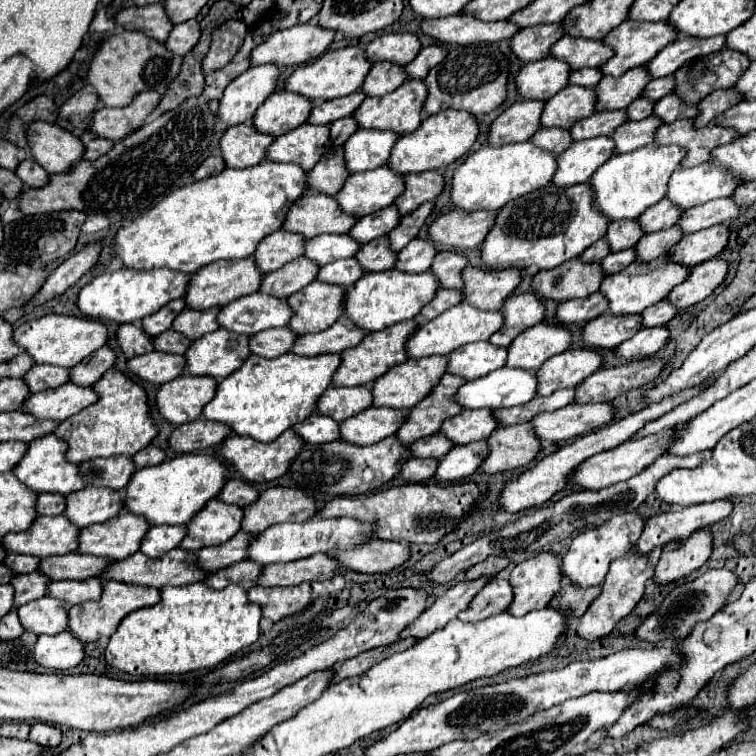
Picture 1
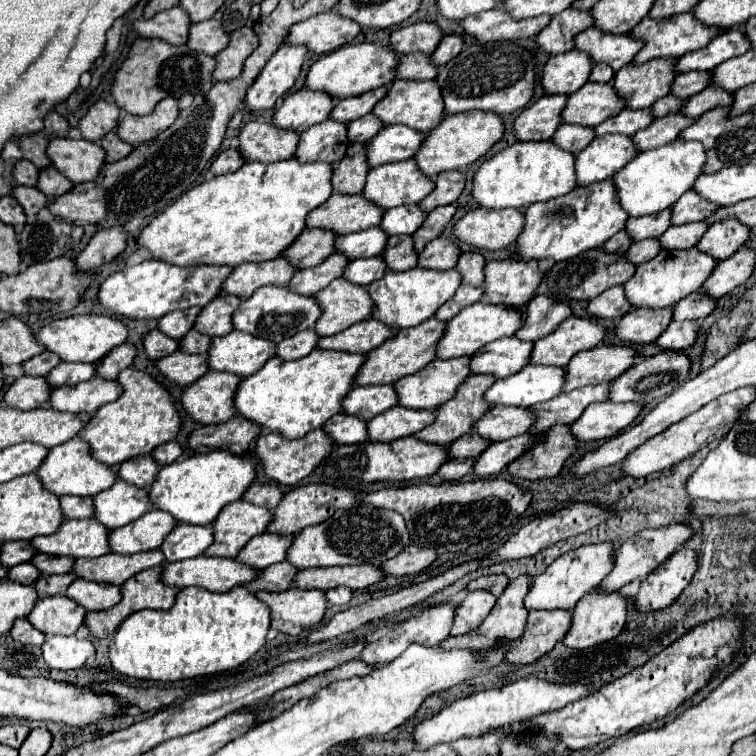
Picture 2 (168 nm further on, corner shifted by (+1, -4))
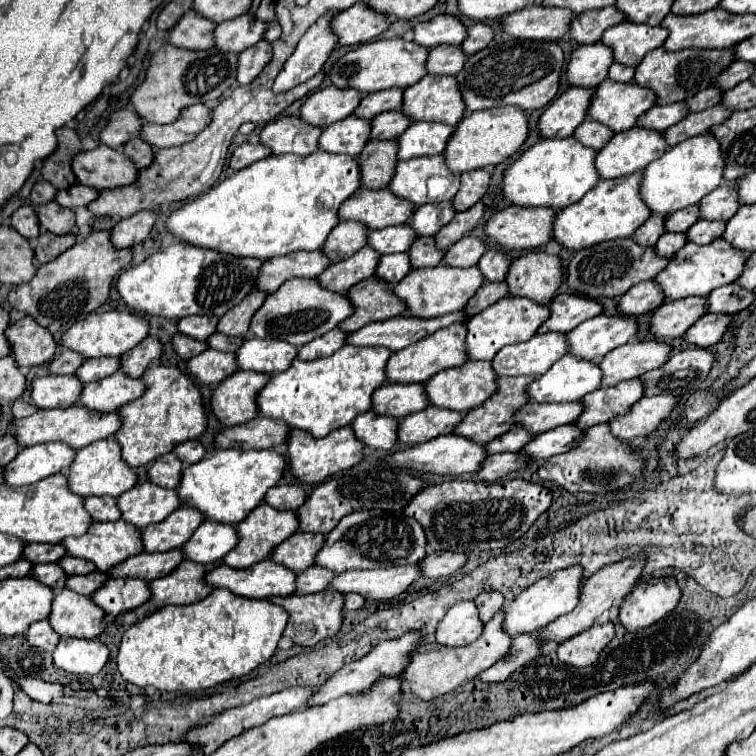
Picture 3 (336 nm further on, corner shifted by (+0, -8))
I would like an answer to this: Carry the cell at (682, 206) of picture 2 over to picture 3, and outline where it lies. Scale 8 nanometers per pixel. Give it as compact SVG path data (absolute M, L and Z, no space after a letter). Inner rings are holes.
M723 182L717 190L713 190L705 200L701 202L701 218L707 220L729 220L735 216L735 212L741 208L737 184L735 182Z

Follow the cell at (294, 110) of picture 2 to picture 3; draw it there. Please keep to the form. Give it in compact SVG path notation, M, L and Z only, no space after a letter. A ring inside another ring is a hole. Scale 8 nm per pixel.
M327 86L307 96L307 100L301 106L301 118L313 126L327 128L329 124L351 116L359 102L359 90Z

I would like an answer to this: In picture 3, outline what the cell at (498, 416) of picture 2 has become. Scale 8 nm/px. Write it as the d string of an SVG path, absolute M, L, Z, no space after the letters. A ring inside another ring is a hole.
M529 402L521 412L517 412L515 420L519 426L531 430L533 434L541 434L553 430L563 424L573 424L583 412L581 402L565 402L565 404L547 404L547 402Z

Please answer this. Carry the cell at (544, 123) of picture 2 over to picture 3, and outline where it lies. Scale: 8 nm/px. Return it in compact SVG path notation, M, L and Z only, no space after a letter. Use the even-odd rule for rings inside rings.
M569 88L555 98L539 120L541 134L545 138L567 138L573 136L575 128L585 120L589 112L595 88Z

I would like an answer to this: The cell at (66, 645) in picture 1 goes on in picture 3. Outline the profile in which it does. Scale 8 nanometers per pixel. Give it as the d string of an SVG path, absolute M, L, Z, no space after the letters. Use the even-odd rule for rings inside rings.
M65 636L61 638L53 658L57 668L69 674L97 674L109 658L109 648L99 640Z

